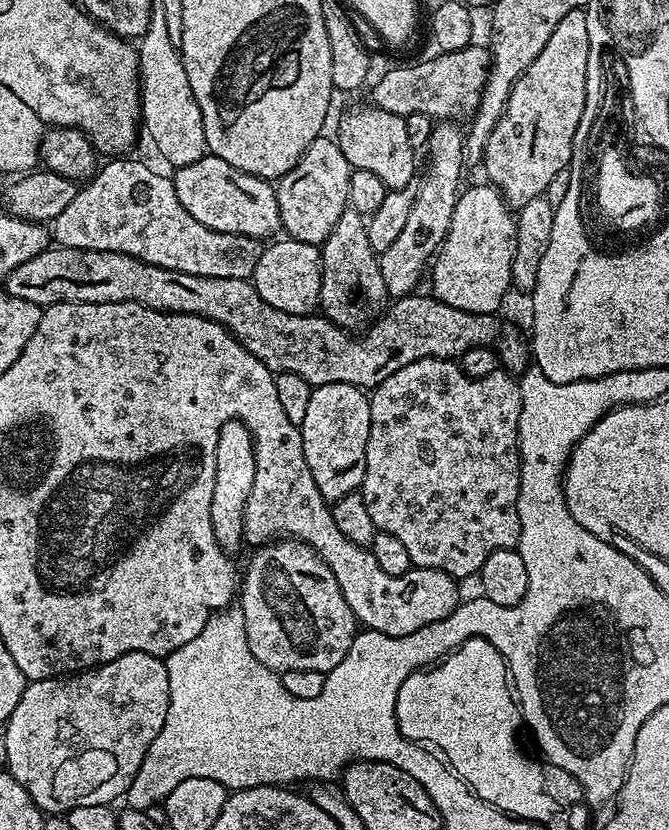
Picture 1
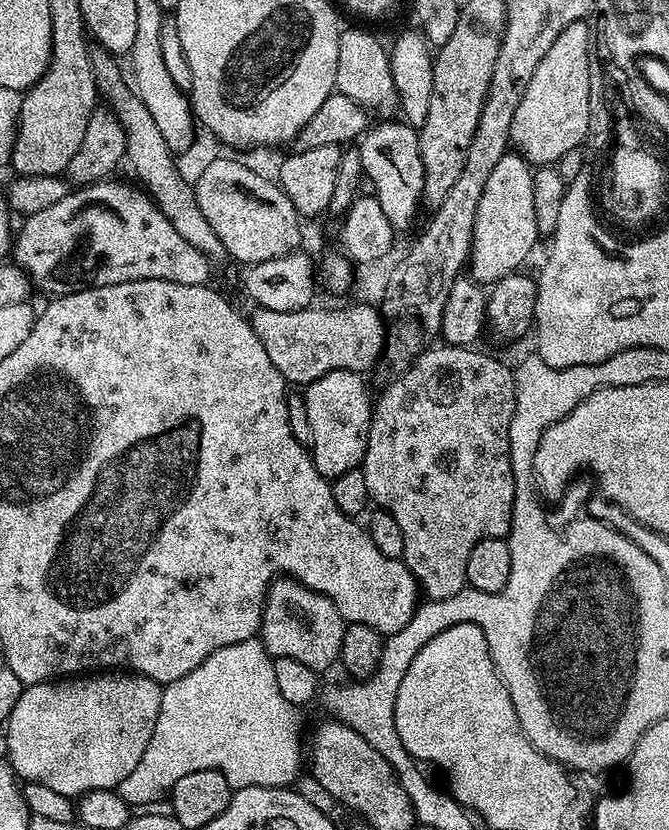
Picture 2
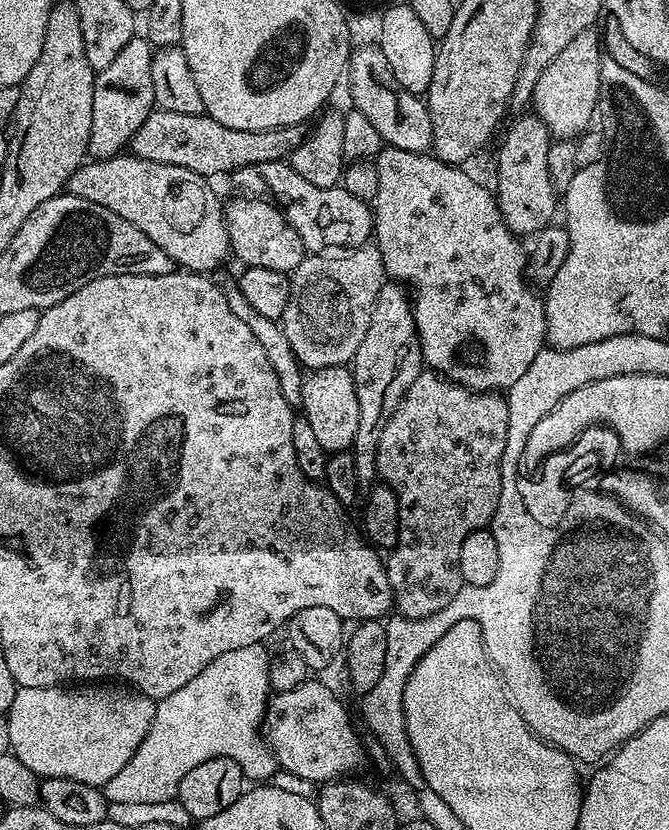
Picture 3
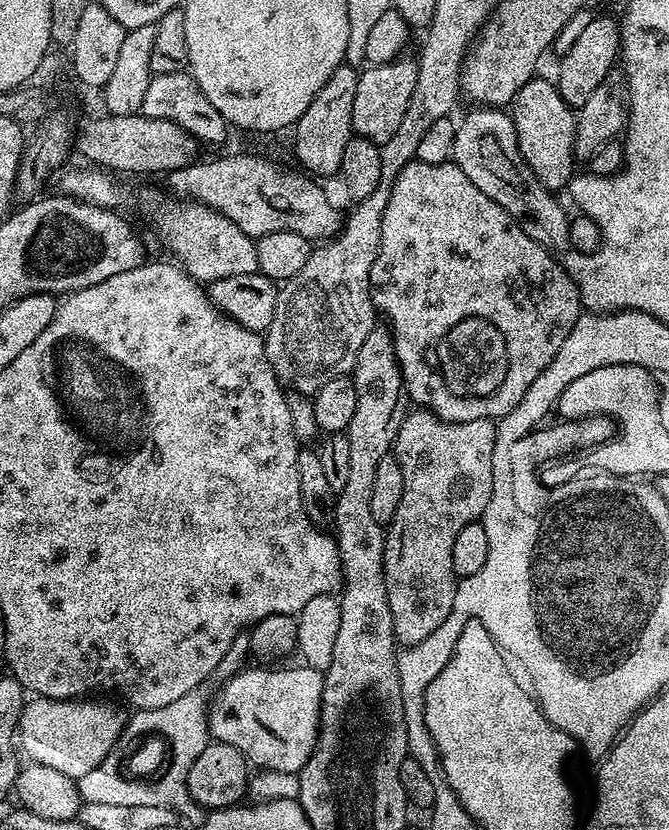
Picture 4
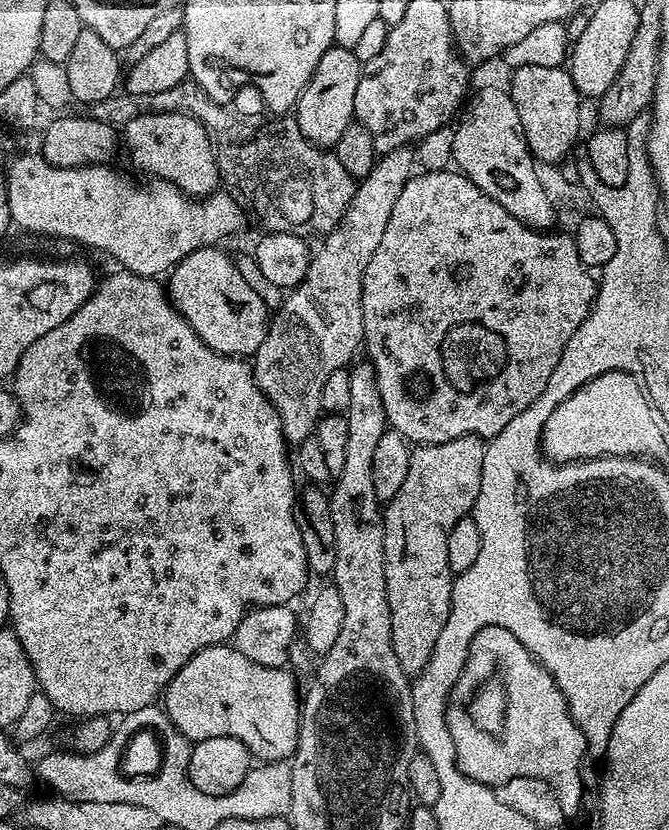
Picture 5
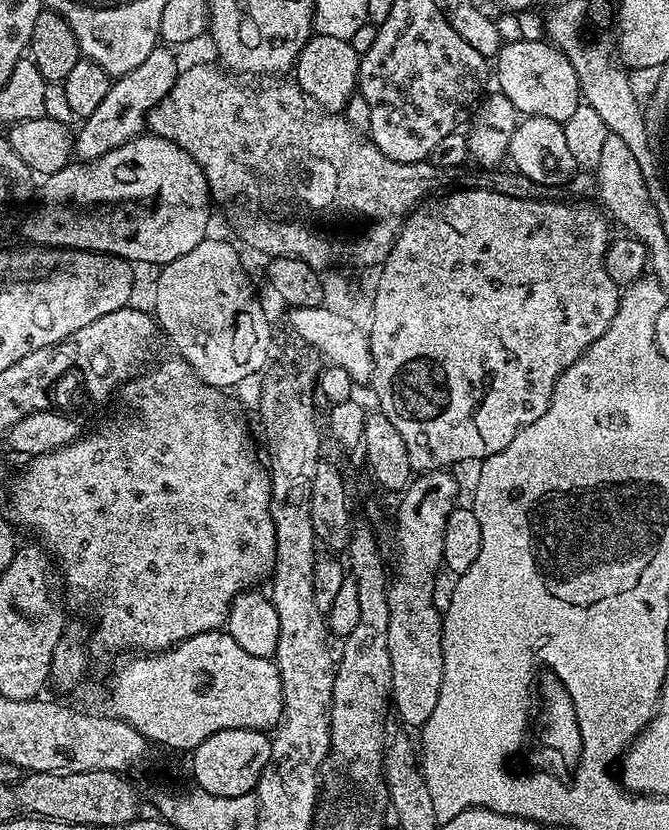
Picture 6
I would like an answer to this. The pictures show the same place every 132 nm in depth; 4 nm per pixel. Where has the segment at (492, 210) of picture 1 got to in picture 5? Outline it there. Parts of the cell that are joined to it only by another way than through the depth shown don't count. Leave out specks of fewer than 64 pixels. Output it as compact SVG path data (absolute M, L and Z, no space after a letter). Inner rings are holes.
M522 65L511 73L510 93L521 118L528 151L537 161L559 165L580 136L582 97L574 86L571 71L561 66Z

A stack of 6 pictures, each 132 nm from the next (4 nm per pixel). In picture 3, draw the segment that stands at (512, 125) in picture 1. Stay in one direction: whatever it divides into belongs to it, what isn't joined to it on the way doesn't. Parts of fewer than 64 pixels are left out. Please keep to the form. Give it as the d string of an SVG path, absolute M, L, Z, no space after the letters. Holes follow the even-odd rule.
M595 27L582 30L554 57L554 62L542 70L542 78L532 91L531 107L548 131L556 138L576 138L593 123L600 102L600 36Z

